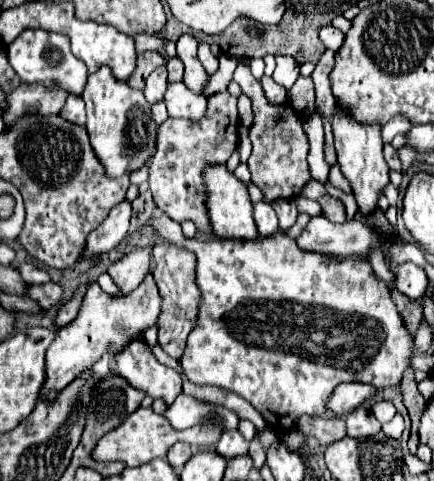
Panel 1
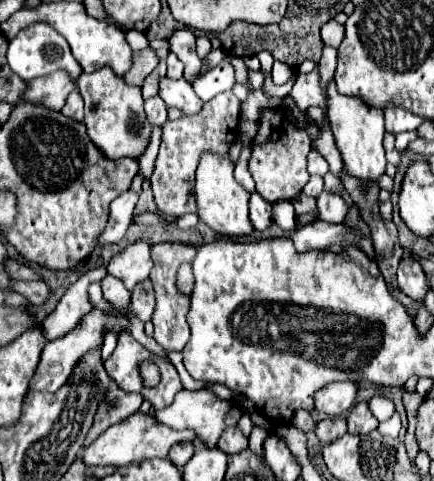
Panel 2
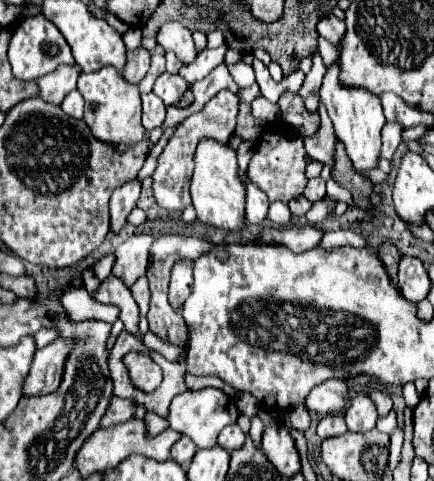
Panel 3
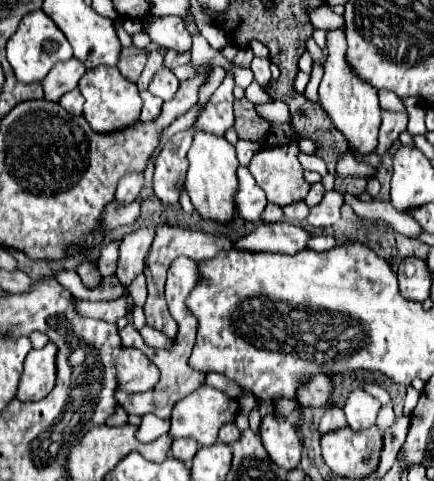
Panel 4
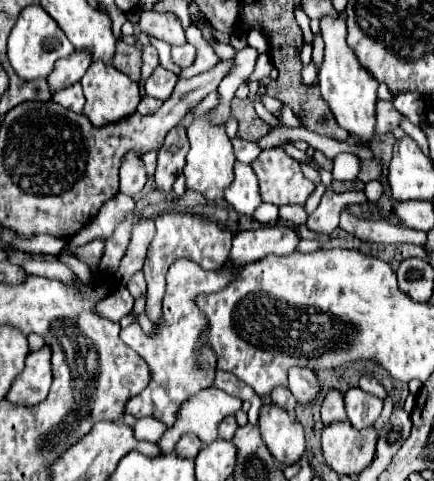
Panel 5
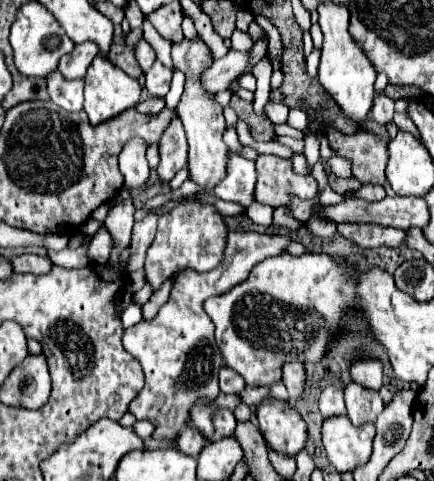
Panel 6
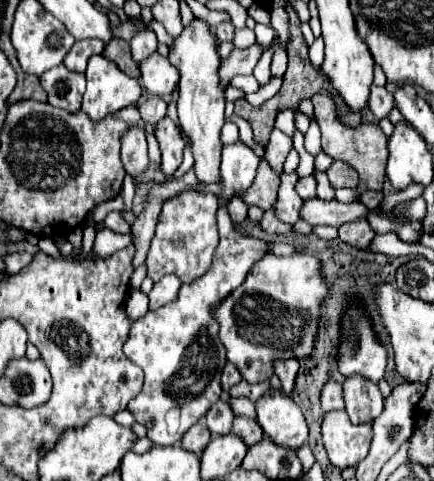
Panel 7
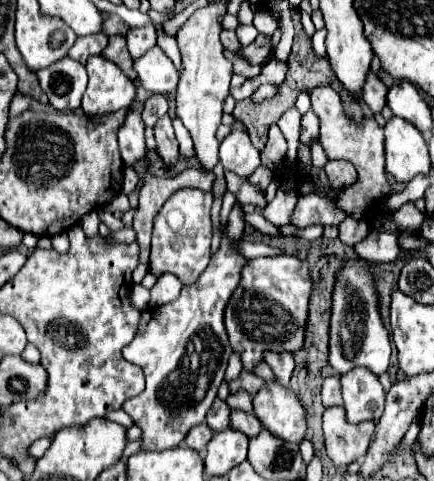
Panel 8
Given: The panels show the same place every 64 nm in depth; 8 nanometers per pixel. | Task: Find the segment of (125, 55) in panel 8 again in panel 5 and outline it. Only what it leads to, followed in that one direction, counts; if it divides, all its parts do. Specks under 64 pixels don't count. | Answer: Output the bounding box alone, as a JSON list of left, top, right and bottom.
[112,42,142,82]

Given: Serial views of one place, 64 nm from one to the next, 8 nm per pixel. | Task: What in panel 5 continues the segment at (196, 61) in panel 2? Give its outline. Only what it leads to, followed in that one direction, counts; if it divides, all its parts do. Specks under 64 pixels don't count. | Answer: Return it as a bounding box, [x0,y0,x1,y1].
[140,12,186,46]

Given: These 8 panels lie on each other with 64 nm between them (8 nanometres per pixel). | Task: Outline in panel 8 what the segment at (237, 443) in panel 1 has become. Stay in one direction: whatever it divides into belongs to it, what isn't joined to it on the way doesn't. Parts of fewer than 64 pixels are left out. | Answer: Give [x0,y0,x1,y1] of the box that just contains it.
[206,398,230,432]

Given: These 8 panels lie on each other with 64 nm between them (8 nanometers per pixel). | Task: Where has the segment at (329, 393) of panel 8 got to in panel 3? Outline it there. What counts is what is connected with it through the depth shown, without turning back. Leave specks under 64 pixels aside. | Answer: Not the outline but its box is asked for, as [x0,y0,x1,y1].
[318,414,348,438]

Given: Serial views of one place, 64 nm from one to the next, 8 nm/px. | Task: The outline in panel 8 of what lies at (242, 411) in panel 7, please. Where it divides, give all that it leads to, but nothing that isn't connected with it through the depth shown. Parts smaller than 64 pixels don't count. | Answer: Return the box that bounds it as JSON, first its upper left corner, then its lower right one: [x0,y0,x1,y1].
[226,390,252,412]

